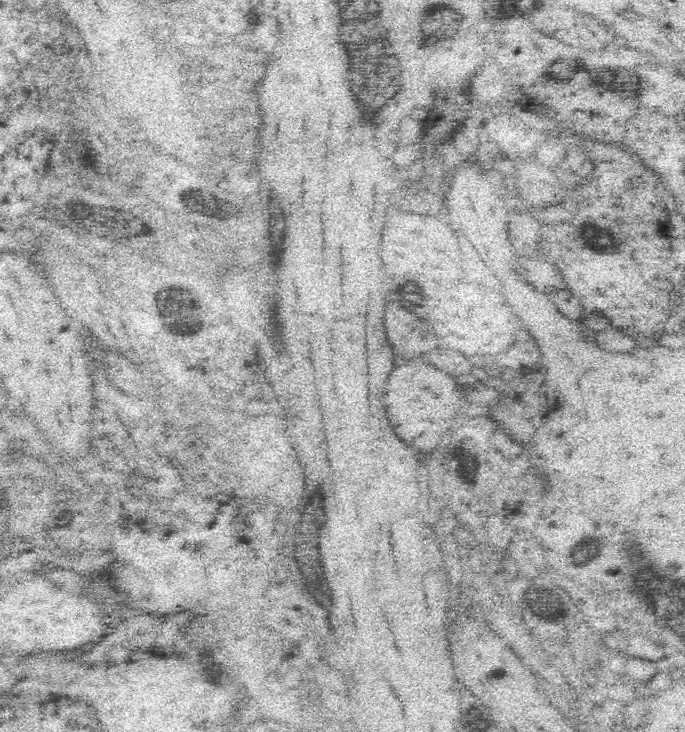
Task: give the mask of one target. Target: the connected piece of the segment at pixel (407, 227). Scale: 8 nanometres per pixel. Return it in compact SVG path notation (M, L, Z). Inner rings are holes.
M394 214L385 223L381 244L382 262L390 275L420 274L444 284L462 280L462 250L450 221L446 217L436 219L419 216L418 214Z

